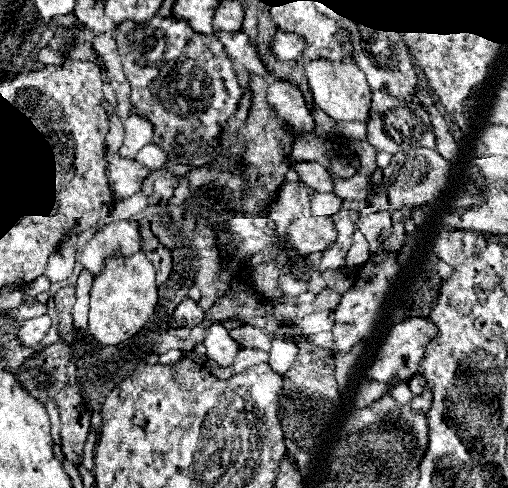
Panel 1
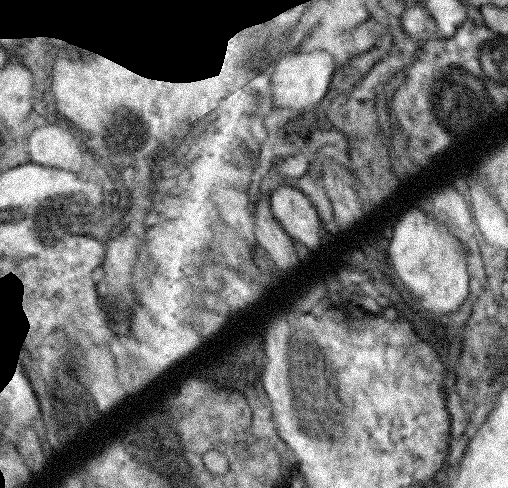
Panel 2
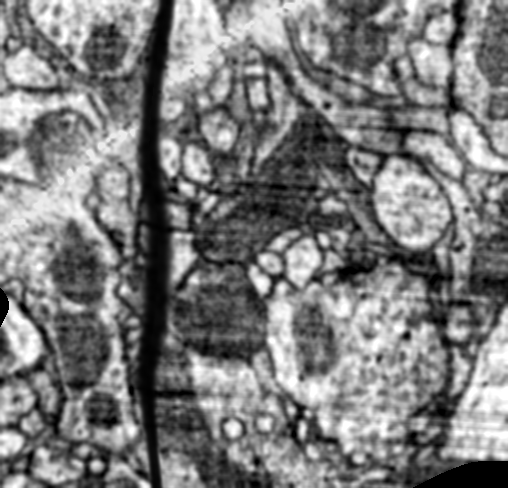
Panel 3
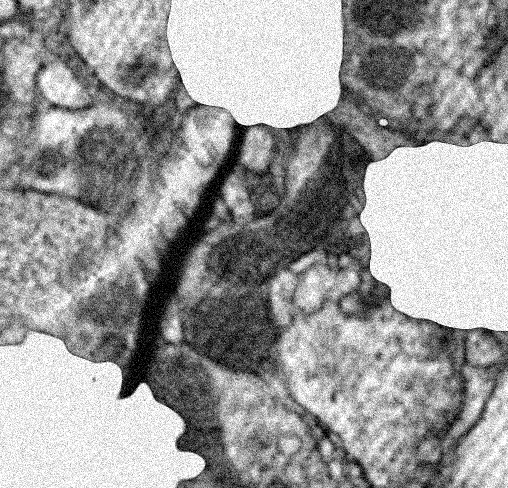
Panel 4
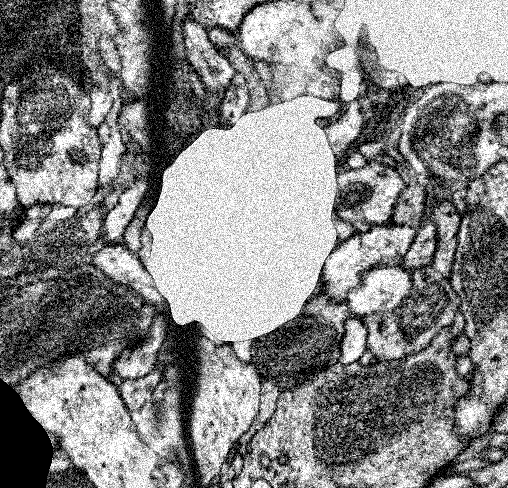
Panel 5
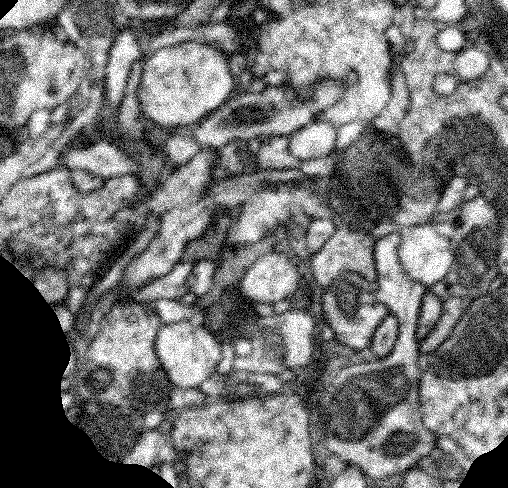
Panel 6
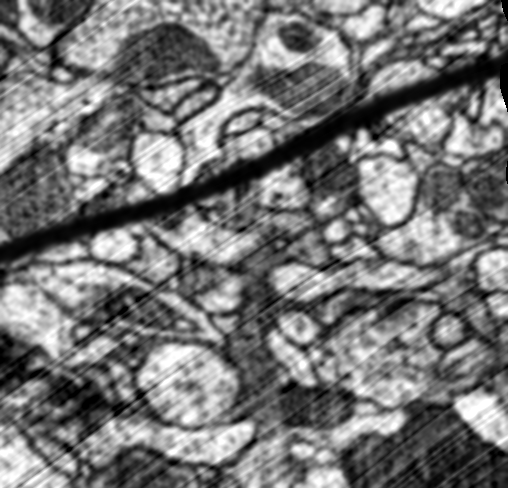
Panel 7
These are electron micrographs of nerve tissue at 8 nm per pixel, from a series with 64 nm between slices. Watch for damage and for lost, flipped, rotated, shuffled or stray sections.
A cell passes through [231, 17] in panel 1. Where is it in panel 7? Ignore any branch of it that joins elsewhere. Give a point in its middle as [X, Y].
[448, 331]

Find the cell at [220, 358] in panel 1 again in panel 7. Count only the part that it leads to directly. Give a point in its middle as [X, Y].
[111, 244]

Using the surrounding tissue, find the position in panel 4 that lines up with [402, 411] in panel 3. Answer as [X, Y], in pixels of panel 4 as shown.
[419, 437]

